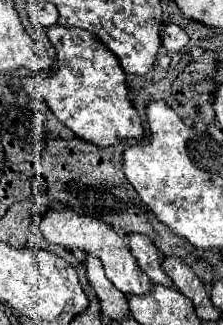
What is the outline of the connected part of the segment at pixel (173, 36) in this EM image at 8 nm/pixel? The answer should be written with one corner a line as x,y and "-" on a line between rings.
167,24
163,28
163,46
169,50
169,52
177,52
177,50
183,50
185,44
189,42
187,34
183,28
175,26
175,24

